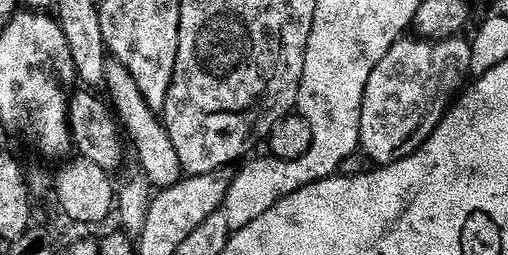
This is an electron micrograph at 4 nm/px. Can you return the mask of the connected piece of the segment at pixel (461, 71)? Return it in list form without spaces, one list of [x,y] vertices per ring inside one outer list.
[[[408,38],[397,39],[386,57],[378,61],[364,90],[364,100],[360,106],[360,147],[376,165],[396,163],[399,159],[413,155],[436,132],[436,126],[444,120],[449,110],[450,101],[457,98],[458,92],[465,86],[464,78],[467,77],[468,71],[473,70],[472,44],[467,38]]]

